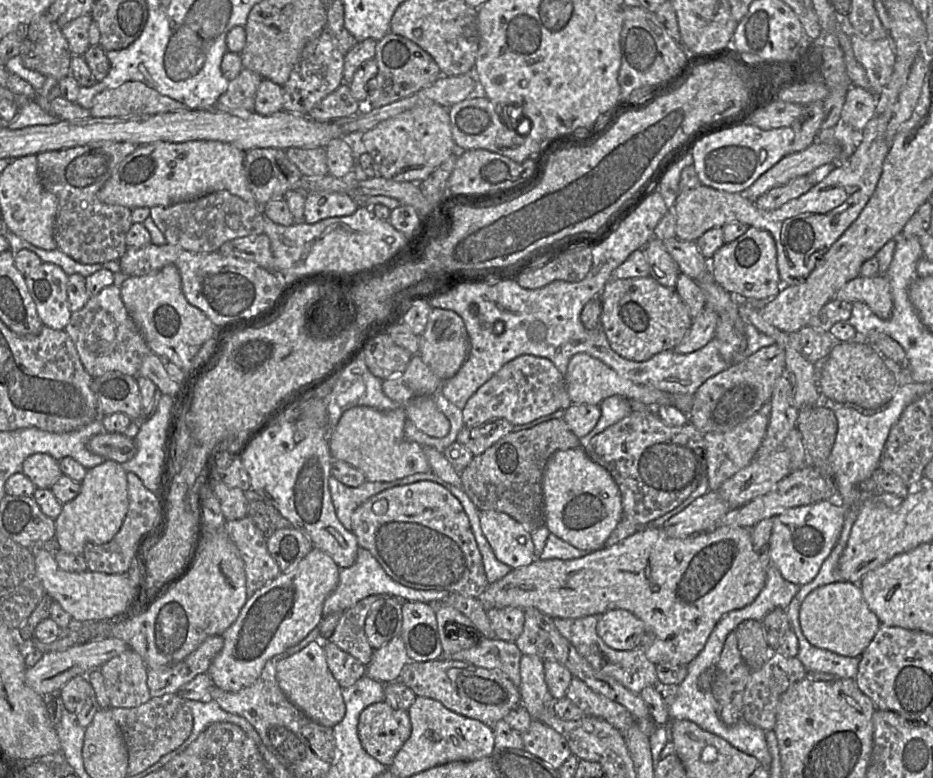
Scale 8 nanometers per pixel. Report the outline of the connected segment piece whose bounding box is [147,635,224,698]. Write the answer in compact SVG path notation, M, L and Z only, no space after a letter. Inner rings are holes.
M221 635L207 637L192 653L173 666L149 668L147 685L153 697L176 694L198 674L207 673L224 646Z

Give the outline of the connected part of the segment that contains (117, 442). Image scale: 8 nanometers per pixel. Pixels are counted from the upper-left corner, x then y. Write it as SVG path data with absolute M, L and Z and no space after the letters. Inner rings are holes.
M103 432L90 438L87 448L106 459L124 463L136 453L135 441L123 433Z

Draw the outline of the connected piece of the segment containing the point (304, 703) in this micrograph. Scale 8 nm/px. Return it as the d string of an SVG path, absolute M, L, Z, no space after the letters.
M323 641L310 642L301 651L278 661L276 666L278 684L285 696L312 721L333 728L345 715L342 688L330 672Z

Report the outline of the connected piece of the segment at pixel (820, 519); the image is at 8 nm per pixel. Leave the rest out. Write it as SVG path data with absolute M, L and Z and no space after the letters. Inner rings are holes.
M819 501L791 508L773 518L770 537L770 559L782 577L799 586L810 583L818 575L824 561L834 549L842 531L847 509L842 502Z

